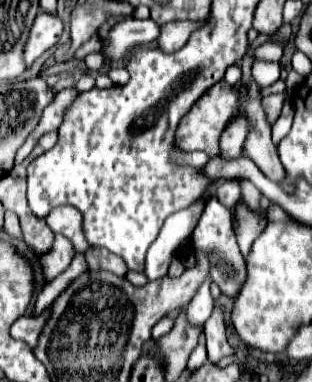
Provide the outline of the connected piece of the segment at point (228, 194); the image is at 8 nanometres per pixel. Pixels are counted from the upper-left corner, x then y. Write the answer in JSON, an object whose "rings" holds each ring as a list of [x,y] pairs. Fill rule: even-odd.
{"rings":[[[228,181],[216,189],[216,195],[220,197],[220,201],[224,201],[224,205],[234,207],[236,201],[240,201],[240,185],[236,181]]]}

